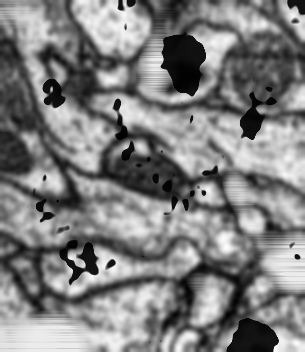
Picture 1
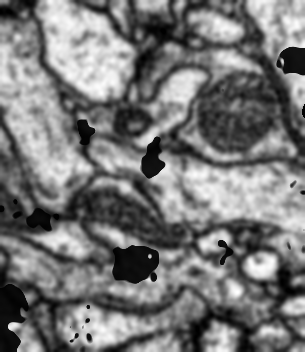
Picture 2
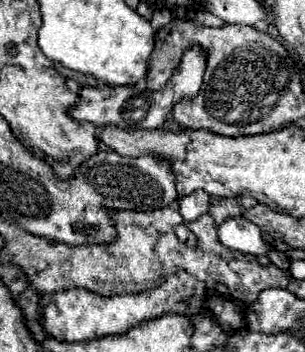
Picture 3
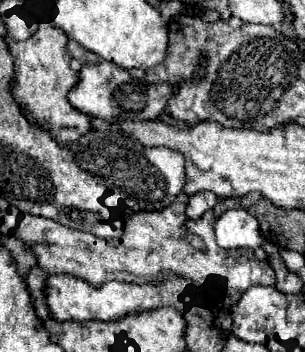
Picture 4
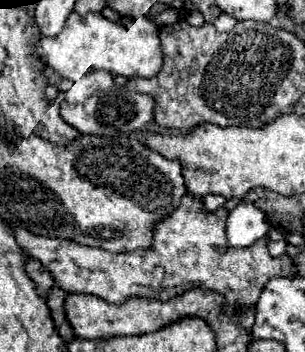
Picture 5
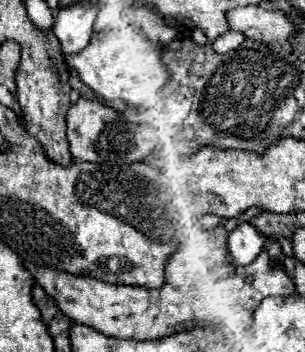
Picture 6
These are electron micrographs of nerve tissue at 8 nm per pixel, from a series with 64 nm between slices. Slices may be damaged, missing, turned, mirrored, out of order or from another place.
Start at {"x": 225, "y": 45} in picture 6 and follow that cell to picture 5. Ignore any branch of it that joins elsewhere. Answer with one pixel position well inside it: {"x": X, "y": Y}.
{"x": 225, "y": 23}

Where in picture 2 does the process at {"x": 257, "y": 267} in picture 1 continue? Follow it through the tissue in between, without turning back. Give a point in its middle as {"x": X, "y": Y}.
{"x": 292, "y": 306}

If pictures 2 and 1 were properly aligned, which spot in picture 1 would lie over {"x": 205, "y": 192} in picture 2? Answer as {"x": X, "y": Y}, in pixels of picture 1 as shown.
{"x": 229, "y": 146}

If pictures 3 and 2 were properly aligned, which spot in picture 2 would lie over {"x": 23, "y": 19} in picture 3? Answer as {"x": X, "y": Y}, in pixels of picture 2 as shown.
{"x": 24, "y": 37}

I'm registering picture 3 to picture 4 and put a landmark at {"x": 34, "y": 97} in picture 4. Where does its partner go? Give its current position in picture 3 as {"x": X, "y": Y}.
{"x": 22, "y": 113}

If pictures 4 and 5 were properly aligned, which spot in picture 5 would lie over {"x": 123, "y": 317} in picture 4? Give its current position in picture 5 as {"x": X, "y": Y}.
{"x": 141, "y": 325}

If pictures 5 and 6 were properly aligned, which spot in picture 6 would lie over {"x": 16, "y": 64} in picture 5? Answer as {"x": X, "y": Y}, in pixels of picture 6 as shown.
{"x": 37, "y": 74}

